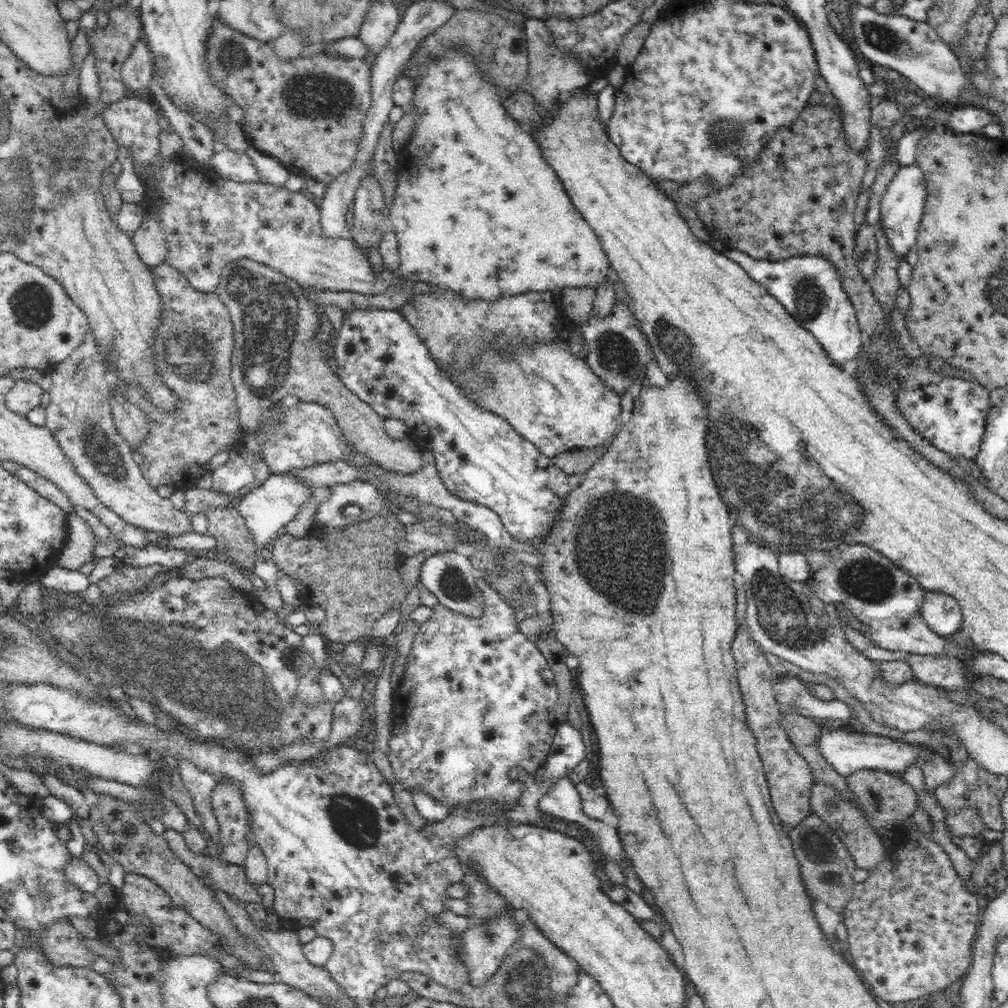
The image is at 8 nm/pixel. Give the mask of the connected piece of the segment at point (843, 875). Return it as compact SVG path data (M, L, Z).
M810 814L800 826L796 826L790 840L796 850L796 858L800 862L802 876L806 880L812 880L810 884L806 884L810 888L810 892L814 892L814 888L820 888L822 894L818 894L818 898L822 902L826 902L834 912L844 914L848 902L854 896L854 888L856 888L854 872L858 870L854 858L850 856L848 844L844 840L840 840L836 836L836 832L824 820L820 820L820 816L816 816L816 814Z

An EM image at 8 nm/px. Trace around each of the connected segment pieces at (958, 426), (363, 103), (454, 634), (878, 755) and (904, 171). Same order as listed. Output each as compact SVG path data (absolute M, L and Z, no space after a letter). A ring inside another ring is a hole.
M918 356L912 364L906 366L906 380L900 386L900 394L896 396L896 406L900 414L908 420L910 426L918 434L922 434L932 446L940 448L950 456L966 456L976 458L982 434L986 432L986 416L990 406L990 392L978 384L958 378L946 378L928 368L928 360Z
M214 18L210 40L208 40L208 60L206 68L212 74L214 84L226 92L238 106L246 110L246 126L250 144L254 144L262 154L278 158L292 174L312 178L322 184L330 184L340 174L346 174L354 164L362 128L372 104L372 62L364 58L350 58L340 54L318 52L306 58L290 58L280 60L274 52L272 44L264 44L256 38L250 38L242 32L232 30L220 18Z
M474 570L474 580L478 586L478 592L482 594L482 616L468 616L468 614L458 614L442 604L438 604L434 608L434 614L420 624L420 630L414 636L414 644L412 650L408 654L406 660L406 672L404 678L400 682L400 686L394 690L394 704L392 704L392 740L390 740L390 764L392 764L392 772L394 776L406 786L406 788L424 788L426 796L432 796L438 804L450 808L450 812L458 806L458 804L468 804L468 802L478 802L478 800L494 800L498 804L506 804L506 802L516 802L520 800L522 792L524 792L524 782L520 780L512 780L510 778L510 770L512 768L524 768L524 772L530 776L536 770L542 770L548 756L550 756L550 748L554 744L554 736L558 734L558 718L556 718L556 704L558 704L558 686L556 686L556 678L554 672L546 660L546 656L542 654L542 650L518 630L518 616L512 610L512 604L502 600L500 592L496 588L492 588L482 572Z
M822 726L822 738L820 738L820 750L822 756L836 768L836 772L840 772L842 776L850 778L856 770L906 770L912 762L920 762L926 764L928 756L932 752L922 752L910 744L904 742L894 742L890 738L882 738L882 736L872 736L872 734L846 734L840 730L830 730L828 726Z
M918 162L902 166L882 198L882 222L886 226L888 240L900 260L906 258L908 252L916 246L922 216L926 210L926 198L928 198L928 172L924 172L924 168Z

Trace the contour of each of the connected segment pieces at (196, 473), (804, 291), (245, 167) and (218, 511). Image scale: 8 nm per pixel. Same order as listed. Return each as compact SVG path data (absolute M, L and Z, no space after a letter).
M168 260L150 270L158 294L164 300L164 312L160 318L162 326L154 342L154 362L162 380L182 398L182 404L176 414L164 412L150 404L144 390L136 386L126 386L122 396L130 404L142 408L150 420L150 438L138 450L134 448L136 454L144 456L140 468L148 486L168 486L174 492L186 492L208 472L210 458L218 450L228 446L236 452L244 440L232 384L234 320L218 292L194 290L190 280L186 280L186 276Z
M728 250L724 252L726 258L738 264L752 280L760 282L784 308L796 318L796 322L808 330L828 352L830 360L834 364L842 364L846 360L858 358L862 352L862 330L858 324L858 314L844 292L842 286L842 276L838 274L838 268L834 266L832 260L826 256L794 256L788 260L754 260L738 250Z
M224 144L214 146L210 168L218 174L222 180L232 180L234 184L246 184L246 182L266 182L262 174L252 164L252 158L248 158L244 152L236 152L232 148L226 148Z
M234 506L210 508L208 516L208 536L214 536L216 550L212 556L220 560L230 560L236 568L254 568L256 564L256 544L248 530L248 524L240 510Z

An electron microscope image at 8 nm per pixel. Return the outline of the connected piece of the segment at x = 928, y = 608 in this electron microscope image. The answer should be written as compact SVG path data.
M924 592L922 616L930 630L940 634L942 638L962 630L962 608L958 600L946 592Z

